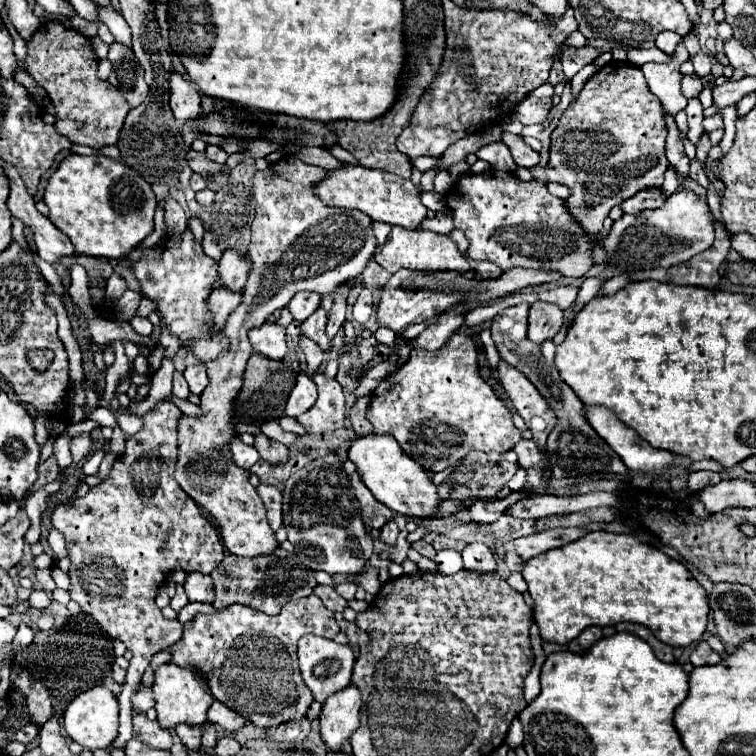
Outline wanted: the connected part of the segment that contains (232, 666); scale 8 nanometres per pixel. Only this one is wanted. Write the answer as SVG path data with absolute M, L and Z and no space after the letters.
M315 594L287 602L277 616L231 604L215 614L197 614L183 628L183 638L169 646L171 662L205 674L215 700L263 728L301 720L313 702L313 694L297 670L299 638L305 634L335 638L339 634L333 612Z

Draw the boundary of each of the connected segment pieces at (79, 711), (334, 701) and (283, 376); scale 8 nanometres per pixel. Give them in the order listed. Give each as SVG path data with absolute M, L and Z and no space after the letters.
M93 686L91 690L81 692L67 706L63 714L63 724L65 724L67 734L83 748L89 748L89 750L107 748L117 738L117 714L119 714L119 704L117 704L115 694L107 686Z
M353 684L327 698L319 714L319 732L329 750L341 750L349 736L359 728L359 708L361 694Z
M291 352L287 356L293 358L293 362L289 362L289 360L285 360L285 362L271 360L271 368L269 368L269 358L265 358L261 354L251 354L251 358L247 362L247 372L245 372L245 384L243 384L241 392L235 398L233 422L245 422L245 424L261 426L263 422L277 420L285 414L287 396L295 386L295 378L299 376L299 358L297 358L297 354Z

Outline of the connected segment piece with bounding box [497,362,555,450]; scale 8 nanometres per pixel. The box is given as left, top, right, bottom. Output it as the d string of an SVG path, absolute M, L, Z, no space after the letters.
M499 362L497 372L515 410L525 420L527 428L533 432L533 440L541 450L545 450L547 436L555 426L555 414L521 370L507 366L507 362Z

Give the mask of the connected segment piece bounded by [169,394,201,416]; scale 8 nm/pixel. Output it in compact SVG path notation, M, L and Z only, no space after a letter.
M169 396L169 400L175 400L175 404L181 408L181 412L183 414L187 414L187 416L199 416L201 414L201 410L199 410L199 404L191 404L191 402L187 402L187 400L179 400L177 396Z

